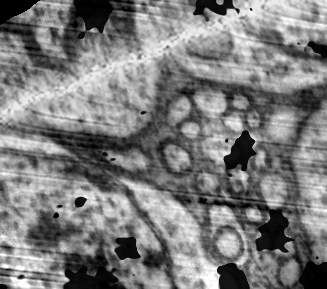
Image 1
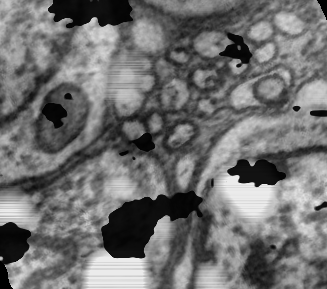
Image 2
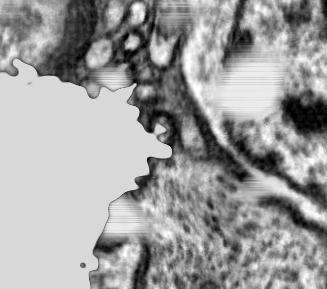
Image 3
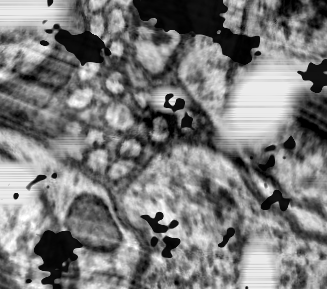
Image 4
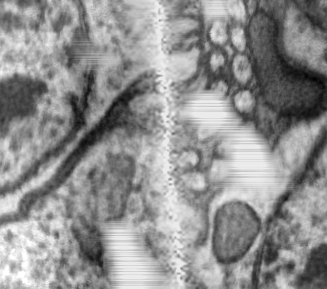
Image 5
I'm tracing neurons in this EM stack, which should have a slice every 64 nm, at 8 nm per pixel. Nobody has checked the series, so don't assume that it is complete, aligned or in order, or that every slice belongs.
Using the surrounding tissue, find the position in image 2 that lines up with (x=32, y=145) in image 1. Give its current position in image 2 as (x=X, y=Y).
(x=178, y=288)

